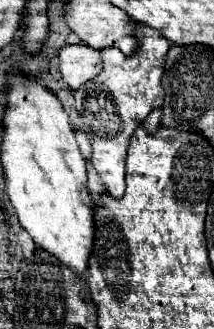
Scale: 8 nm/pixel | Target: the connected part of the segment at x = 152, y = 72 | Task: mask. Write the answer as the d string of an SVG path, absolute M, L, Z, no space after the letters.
M135 23L135 39L137 51L127 57L119 49L103 47L101 59L103 69L97 79L79 87L75 95L75 109L79 113L79 123L85 123L83 131L89 135L93 145L91 163L97 169L99 177L103 179L105 187L113 197L121 197L125 193L125 155L129 147L129 137L133 135L135 127L155 109L163 105L163 61L171 47L169 39L165 39L157 29L145 27Z

